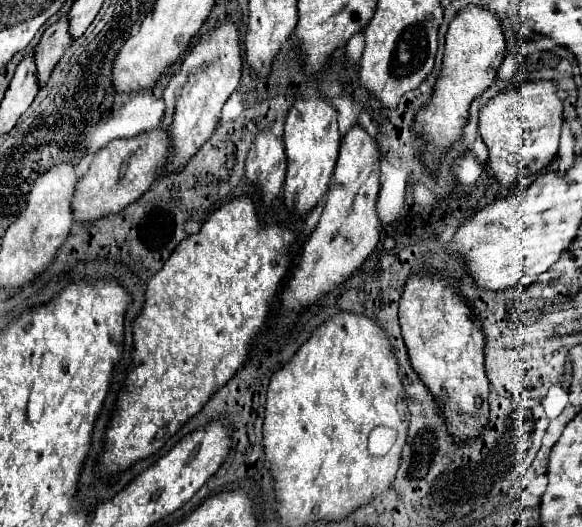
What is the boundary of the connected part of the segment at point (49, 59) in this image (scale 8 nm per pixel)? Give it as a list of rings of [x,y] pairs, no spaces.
[[[67,17],[59,19],[53,23],[41,37],[39,45],[33,51],[35,65],[37,65],[37,81],[39,87],[45,87],[49,81],[49,75],[57,61],[63,57],[65,49],[71,45],[71,35],[69,35],[69,21]]]

